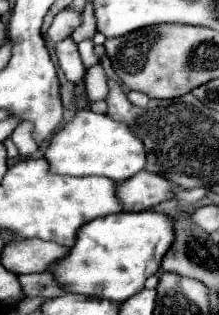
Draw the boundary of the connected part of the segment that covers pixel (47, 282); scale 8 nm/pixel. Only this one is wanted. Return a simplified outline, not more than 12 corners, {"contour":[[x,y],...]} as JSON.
{"contour":[[52,273],[18,275],[24,297],[64,295]]}

